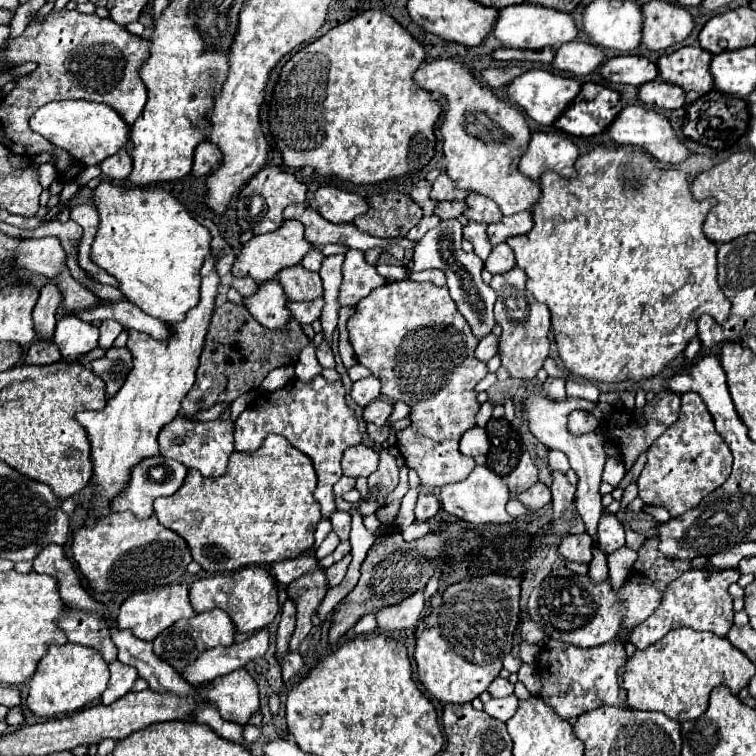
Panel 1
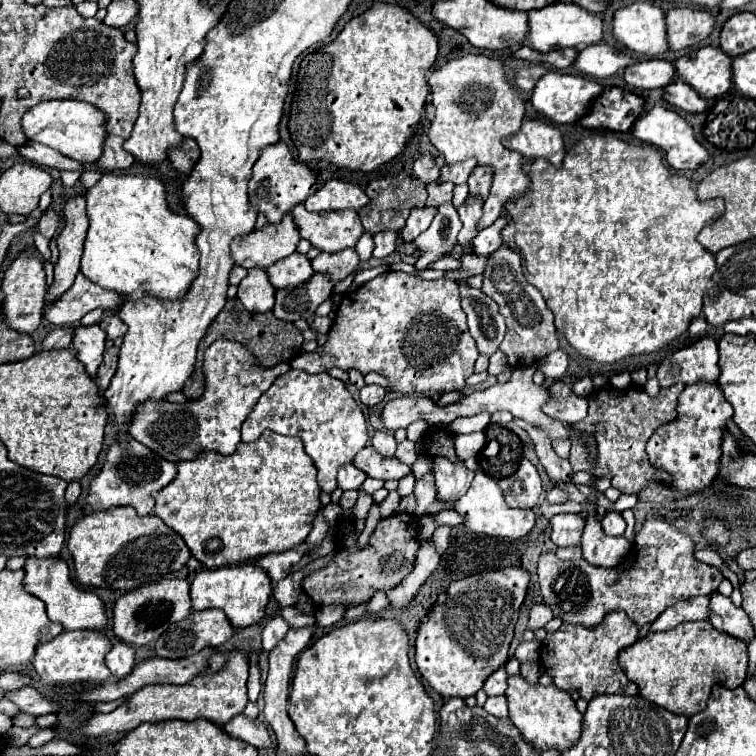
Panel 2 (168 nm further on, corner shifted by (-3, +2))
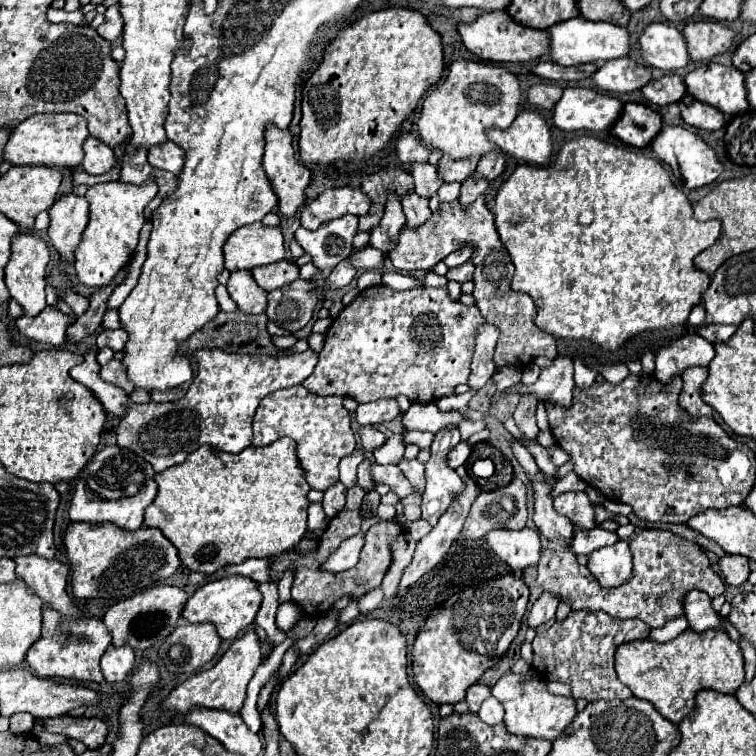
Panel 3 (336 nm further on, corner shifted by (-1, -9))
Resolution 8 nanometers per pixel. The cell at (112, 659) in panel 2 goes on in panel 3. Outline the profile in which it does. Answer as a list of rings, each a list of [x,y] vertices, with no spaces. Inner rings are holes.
[[[109,647],[101,657],[101,671],[109,683],[127,681],[135,671],[135,653],[131,647]]]

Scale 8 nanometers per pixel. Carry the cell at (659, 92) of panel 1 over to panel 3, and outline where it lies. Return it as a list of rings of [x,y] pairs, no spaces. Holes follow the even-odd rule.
[[[685,97],[679,101],[679,109],[681,109],[681,117],[687,125],[697,127],[697,129],[721,129],[725,125],[725,115],[717,109],[713,109],[711,105],[703,105],[701,101],[693,99],[693,97]]]

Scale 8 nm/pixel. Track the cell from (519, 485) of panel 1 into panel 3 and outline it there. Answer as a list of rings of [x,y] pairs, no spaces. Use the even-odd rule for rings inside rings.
[[[513,479],[501,489],[479,493],[461,535],[465,539],[483,539],[495,527],[523,529],[527,515],[527,487],[521,479]]]

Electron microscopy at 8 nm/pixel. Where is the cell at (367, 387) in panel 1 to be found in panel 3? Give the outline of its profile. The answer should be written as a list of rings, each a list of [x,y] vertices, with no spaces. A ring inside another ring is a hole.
[[[377,399],[371,403],[361,403],[357,407],[357,421],[361,425],[375,425],[383,421],[391,421],[399,413],[395,399]]]

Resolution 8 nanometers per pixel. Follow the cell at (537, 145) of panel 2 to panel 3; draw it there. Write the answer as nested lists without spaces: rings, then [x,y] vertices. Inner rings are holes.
[[[521,111],[507,131],[487,131],[493,143],[519,163],[549,165],[553,159],[553,141],[549,125],[535,111]]]

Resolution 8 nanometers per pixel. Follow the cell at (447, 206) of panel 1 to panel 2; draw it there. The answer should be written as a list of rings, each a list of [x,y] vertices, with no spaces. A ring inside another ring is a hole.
[[[433,182],[427,184],[427,206],[439,206],[449,202],[453,196],[453,184],[449,182]]]

